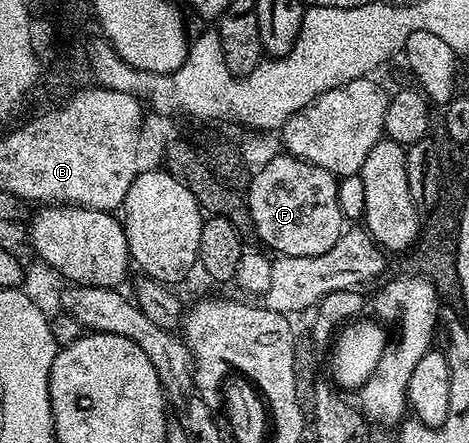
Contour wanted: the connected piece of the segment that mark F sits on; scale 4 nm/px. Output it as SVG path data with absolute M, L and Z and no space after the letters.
M281 154L272 158L272 162L268 162L263 169L255 173L244 192L246 205L250 207L250 217L254 223L256 236L267 244L265 247L271 253L278 256L320 255L332 249L344 231L338 197L338 181L339 177L307 160L298 160L289 154Z

